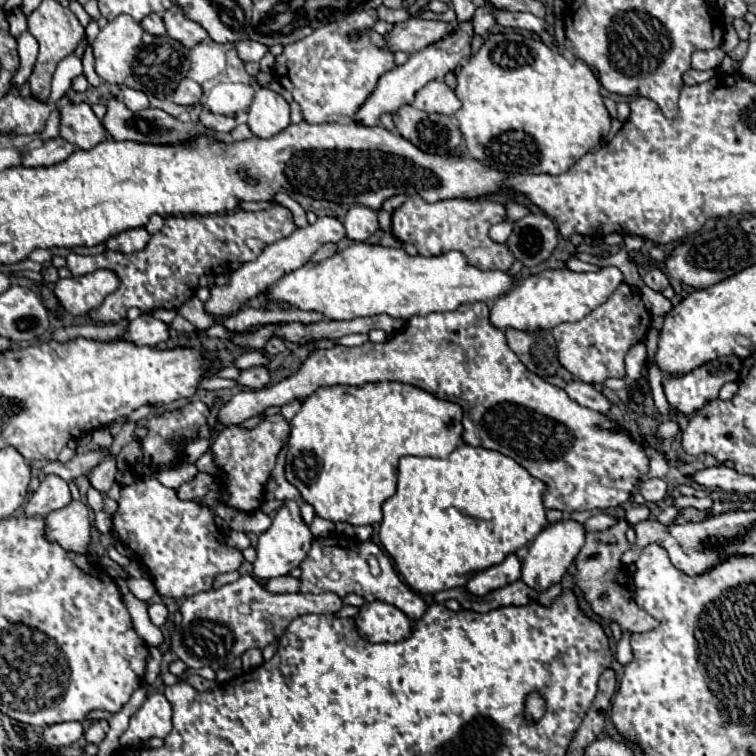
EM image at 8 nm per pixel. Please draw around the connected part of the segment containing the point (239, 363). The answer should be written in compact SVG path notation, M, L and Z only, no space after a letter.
M246 351L246 353L242 353L236 361L234 361L234 365L238 367L238 369L248 369L248 367L252 367L252 365L266 365L268 363L268 359L260 353L260 351Z

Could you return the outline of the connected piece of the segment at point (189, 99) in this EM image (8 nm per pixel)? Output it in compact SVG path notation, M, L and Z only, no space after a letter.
M188 77L184 81L180 81L180 85L174 91L174 103L184 105L184 107L196 105L200 101L200 97L202 97L202 87Z

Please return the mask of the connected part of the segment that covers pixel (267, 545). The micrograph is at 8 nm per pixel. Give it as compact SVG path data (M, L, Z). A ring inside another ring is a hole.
M284 501L284 505L280 507L280 511L276 513L272 527L268 531L264 531L258 539L256 551L258 551L258 559L254 561L254 575L262 581L268 581L272 577L282 577L288 575L292 569L296 569L302 559L308 555L310 545L312 545L312 533L310 529L302 523L300 517L300 509L296 501Z

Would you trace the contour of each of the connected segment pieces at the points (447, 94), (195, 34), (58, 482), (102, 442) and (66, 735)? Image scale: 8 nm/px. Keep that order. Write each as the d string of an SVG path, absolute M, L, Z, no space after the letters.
M430 81L424 89L420 89L420 93L416 93L412 107L426 113L440 113L450 117L460 109L460 101L444 81Z
M174 3L168 11L164 11L162 19L164 19L164 25L166 25L168 35L172 39L180 41L182 45L186 45L188 49L208 37L206 29L200 23L188 19L186 13L184 13L184 9L178 3Z
M48 475L48 477L44 477L40 487L28 499L24 513L26 513L26 517L34 517L34 515L46 517L48 513L62 509L70 501L72 501L72 497L70 497L70 489L68 489L66 481L56 475Z
M102 427L102 429L96 429L96 431L92 433L92 441L94 441L98 447L108 449L108 447L112 445L114 437L112 437L112 433L110 433L110 429L108 429L108 427Z
M56 723L56 725L48 725L42 731L42 737L48 745L54 747L68 747L72 743L76 743L82 737L82 723Z

